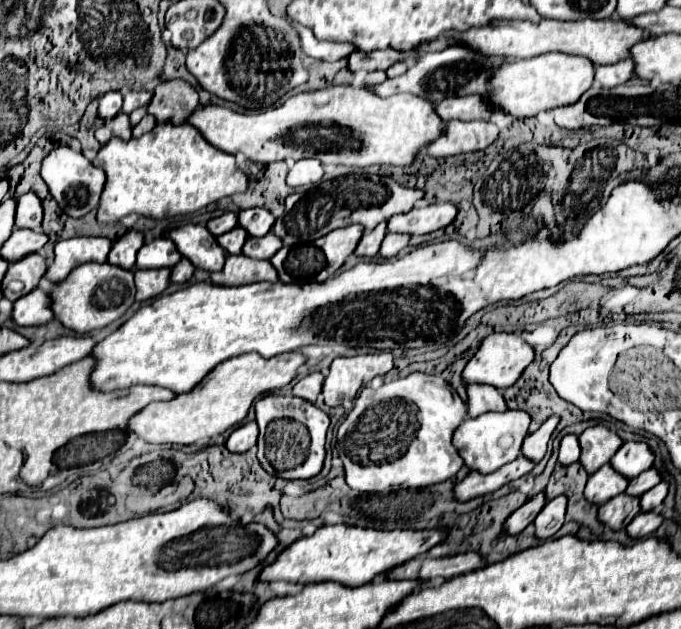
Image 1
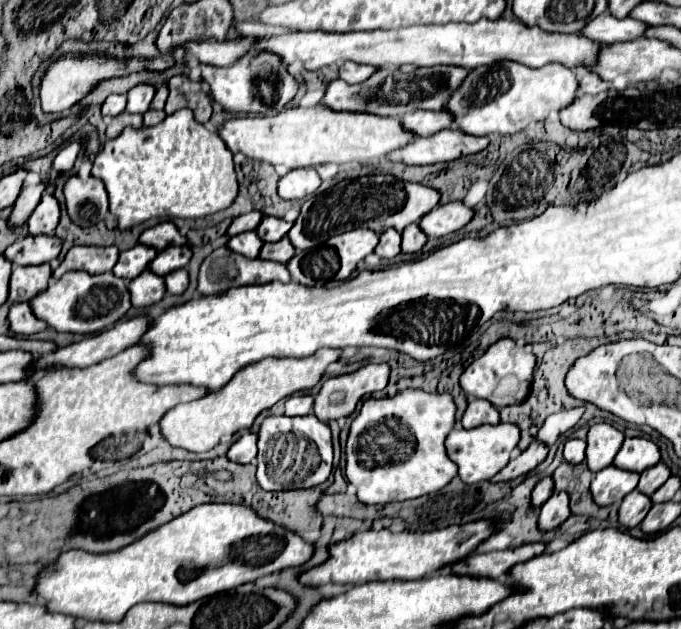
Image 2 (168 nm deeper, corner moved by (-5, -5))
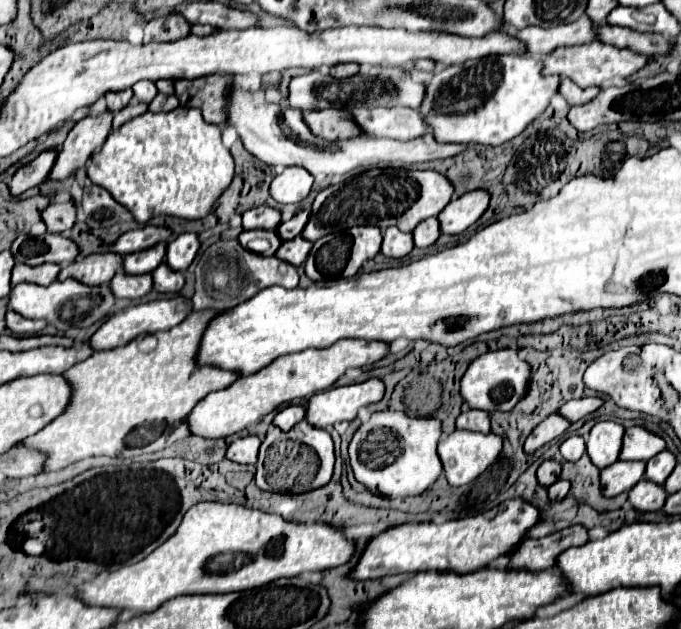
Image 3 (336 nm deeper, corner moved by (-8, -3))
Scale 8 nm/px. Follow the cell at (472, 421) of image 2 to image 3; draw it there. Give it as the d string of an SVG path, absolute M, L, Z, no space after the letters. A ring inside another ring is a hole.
M463 408L463 412L457 416L455 426L461 430L471 430L471 432L481 432L487 434L491 430L489 426L489 416L483 410L473 410L473 408Z

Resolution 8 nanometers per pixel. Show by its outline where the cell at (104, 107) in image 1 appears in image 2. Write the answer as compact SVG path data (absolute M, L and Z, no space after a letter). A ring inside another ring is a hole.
M112 94L112 96L106 98L106 102L104 102L104 106L102 106L102 114L104 114L106 118L114 118L114 116L118 116L120 112L124 112L124 108L126 108L126 96Z

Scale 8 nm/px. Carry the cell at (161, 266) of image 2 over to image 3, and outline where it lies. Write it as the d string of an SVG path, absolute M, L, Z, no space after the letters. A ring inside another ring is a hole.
M185 232L185 234L179 234L169 246L167 246L167 256L165 256L165 262L169 264L171 270L177 270L177 272L183 272L189 268L189 264L193 262L193 258L197 256L199 252L199 238L195 232Z

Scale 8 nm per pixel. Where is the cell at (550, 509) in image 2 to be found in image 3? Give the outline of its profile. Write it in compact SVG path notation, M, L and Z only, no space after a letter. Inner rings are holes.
M557 480L547 490L549 490L549 498L551 500L563 500L567 496L567 492L569 492L569 482L567 480Z

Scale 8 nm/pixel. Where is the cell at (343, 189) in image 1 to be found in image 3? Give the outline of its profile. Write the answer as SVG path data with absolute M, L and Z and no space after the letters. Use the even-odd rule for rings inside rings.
M369 168L347 182L321 190L313 202L311 218L303 230L303 238L315 242L331 230L371 224L381 230L397 226L403 232L413 232L415 226L431 216L437 216L451 200L453 184L433 170L399 170L399 168Z

